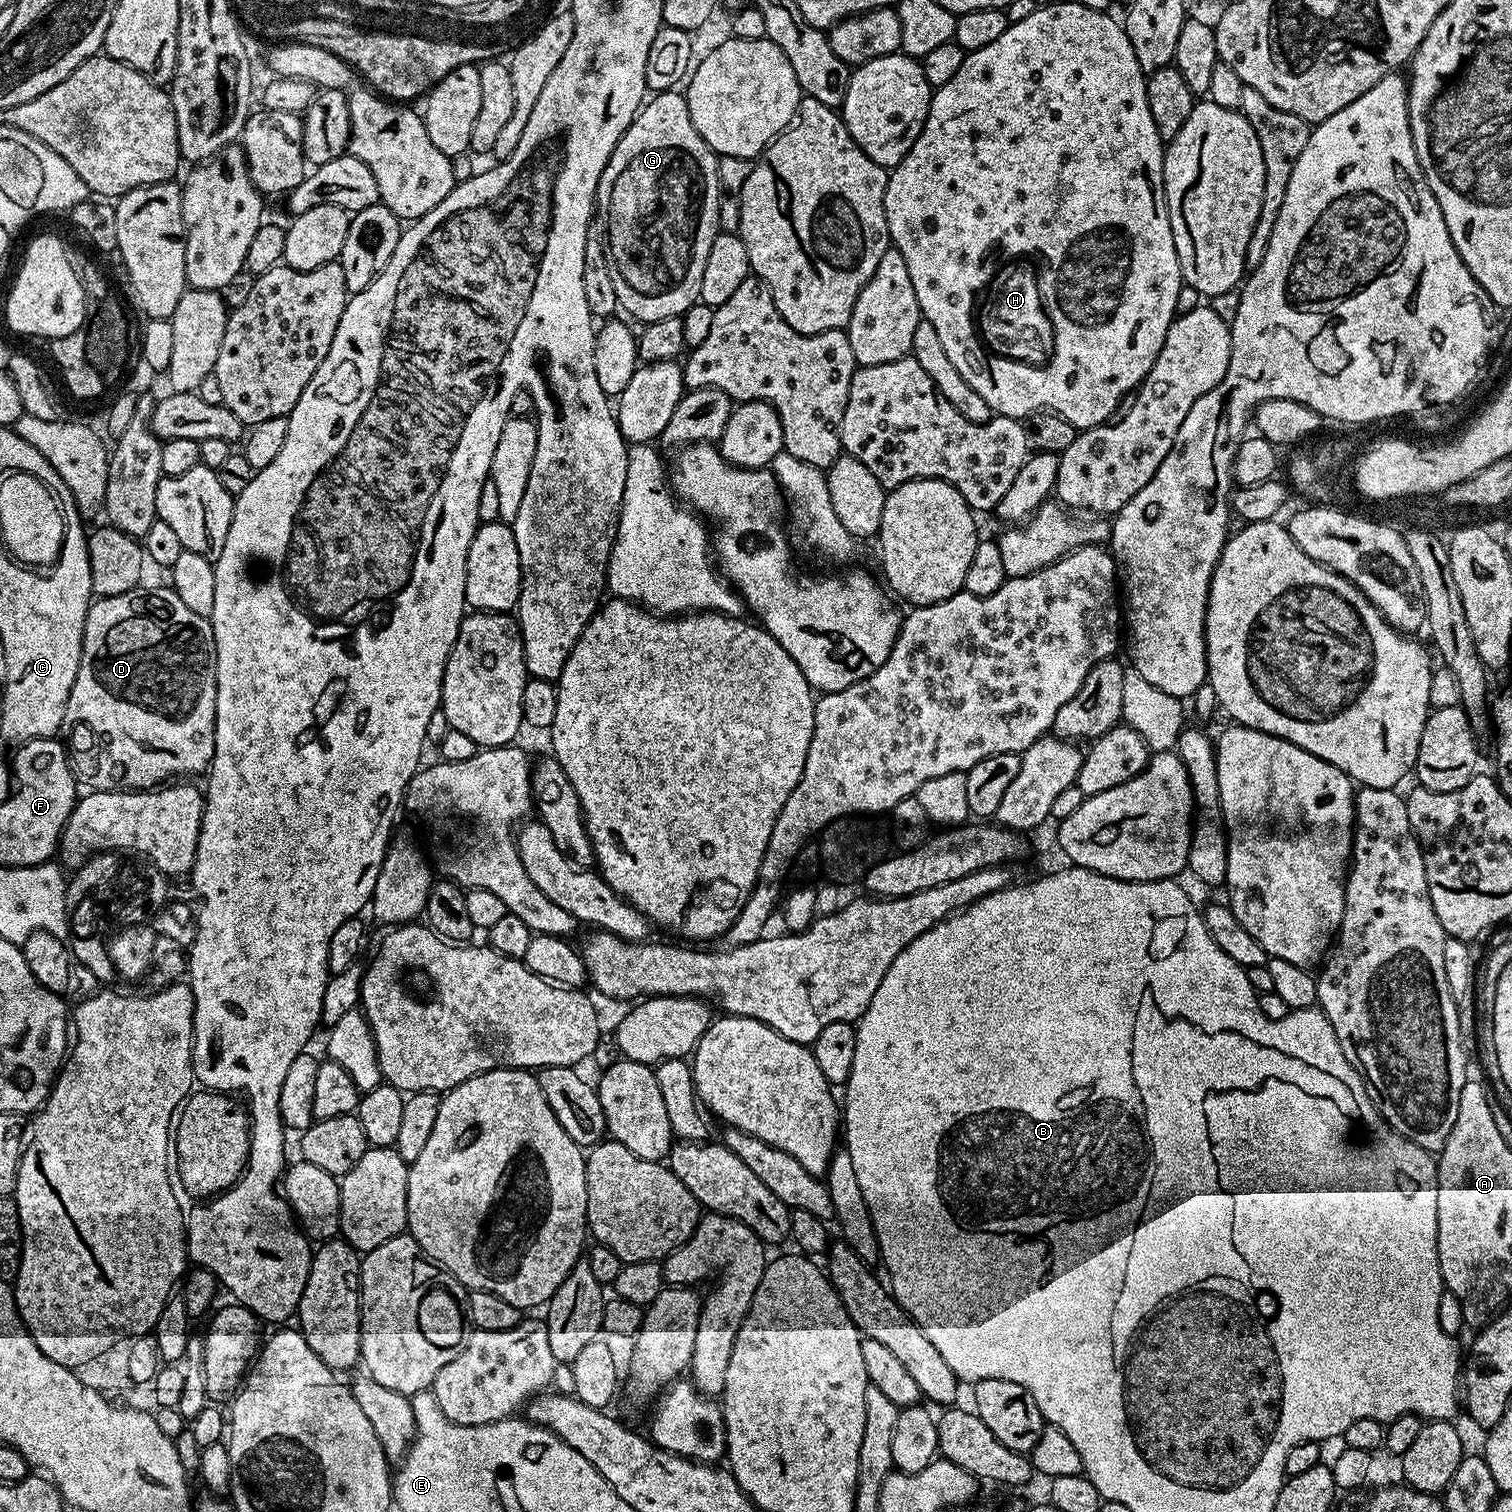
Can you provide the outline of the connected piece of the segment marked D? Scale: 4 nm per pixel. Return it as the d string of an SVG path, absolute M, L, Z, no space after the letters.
M149 588L93 599L86 614L78 674L66 702L62 736L66 741L68 764L76 777L77 785L84 787L85 784L85 789L88 790L111 792L114 786L120 790L147 790L163 786L177 778L196 778L192 776L199 772L200 775L207 773L212 766L216 745L216 643L211 619L202 614L194 614L194 610L190 610L190 606L186 606L186 602L182 602L182 598L178 598L178 594L171 588Z

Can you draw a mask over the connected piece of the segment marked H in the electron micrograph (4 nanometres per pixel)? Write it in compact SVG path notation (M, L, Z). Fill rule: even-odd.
M1008 266L1000 274L990 304L986 300L982 302L982 330L989 353L1007 360L1018 358L1019 364L1030 364L1030 370L1038 370L1054 358L1058 330L1048 317L1042 286L1028 266Z

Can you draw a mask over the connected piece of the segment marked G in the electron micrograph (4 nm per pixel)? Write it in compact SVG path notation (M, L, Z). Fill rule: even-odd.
M676 90L657 92L641 107L618 146L614 146L600 175L600 188L617 188L617 202L632 208L629 212L609 214L604 253L614 282L617 305L644 324L658 318L683 316L689 306L699 301L706 257L710 255L710 246L714 246L714 238L722 228L722 189L718 178L720 161L711 146L698 134L690 118L687 99L678 93ZM628 184L636 185L627 192Z

